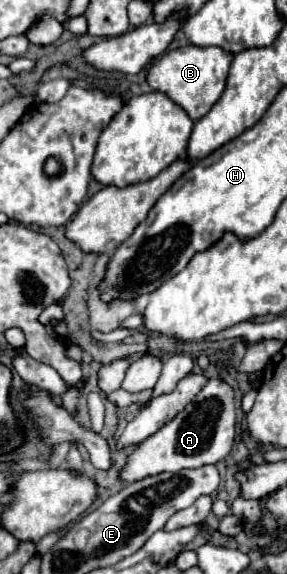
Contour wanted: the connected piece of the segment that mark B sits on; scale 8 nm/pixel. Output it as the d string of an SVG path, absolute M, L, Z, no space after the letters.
M186 45L180 49L172 49L164 53L160 59L156 59L146 71L146 81L152 91L160 91L168 95L176 105L180 105L188 113L192 121L198 121L220 99L226 85L232 57L234 57L232 53L226 53L218 47L202 49L196 45Z

